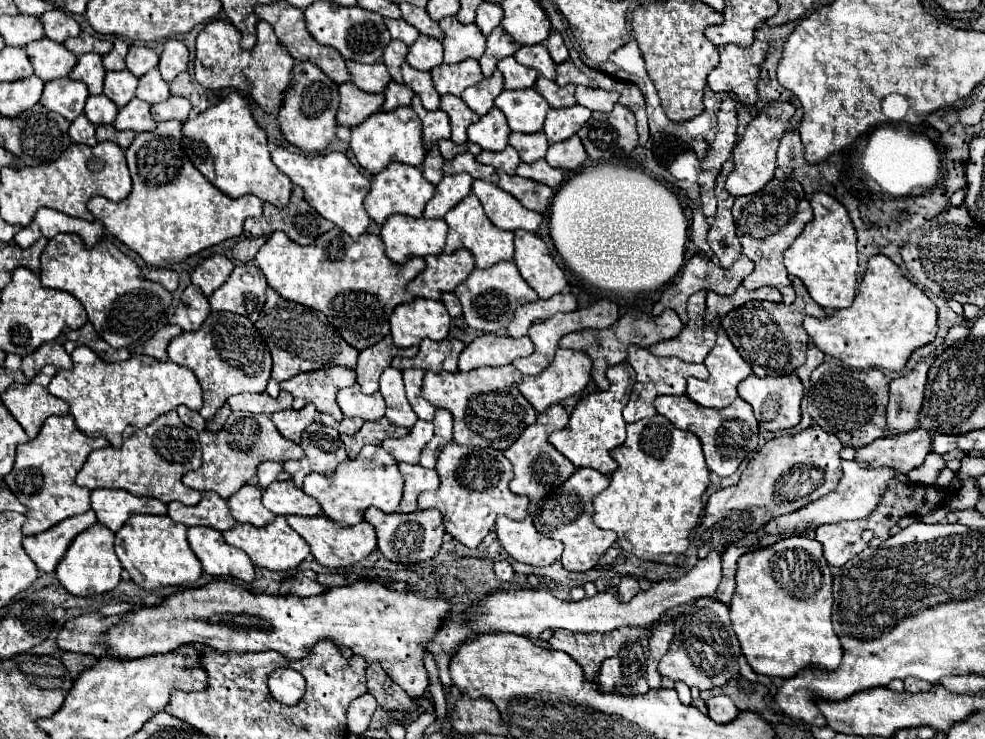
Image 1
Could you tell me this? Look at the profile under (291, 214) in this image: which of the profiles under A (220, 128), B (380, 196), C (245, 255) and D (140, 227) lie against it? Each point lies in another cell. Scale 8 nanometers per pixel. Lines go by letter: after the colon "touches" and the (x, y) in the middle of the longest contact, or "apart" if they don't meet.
A: touches (283, 205)
B: apart
C: touches (256, 236)
D: touches (252, 217)

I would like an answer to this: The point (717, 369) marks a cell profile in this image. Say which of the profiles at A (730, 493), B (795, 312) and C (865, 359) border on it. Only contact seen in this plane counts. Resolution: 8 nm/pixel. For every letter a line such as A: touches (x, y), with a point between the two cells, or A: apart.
A: apart
B: touches (736, 349)
C: apart

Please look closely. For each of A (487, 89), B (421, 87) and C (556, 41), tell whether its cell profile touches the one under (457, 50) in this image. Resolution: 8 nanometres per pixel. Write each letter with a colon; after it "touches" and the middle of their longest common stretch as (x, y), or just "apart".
A: apart
B: apart
C: apart

